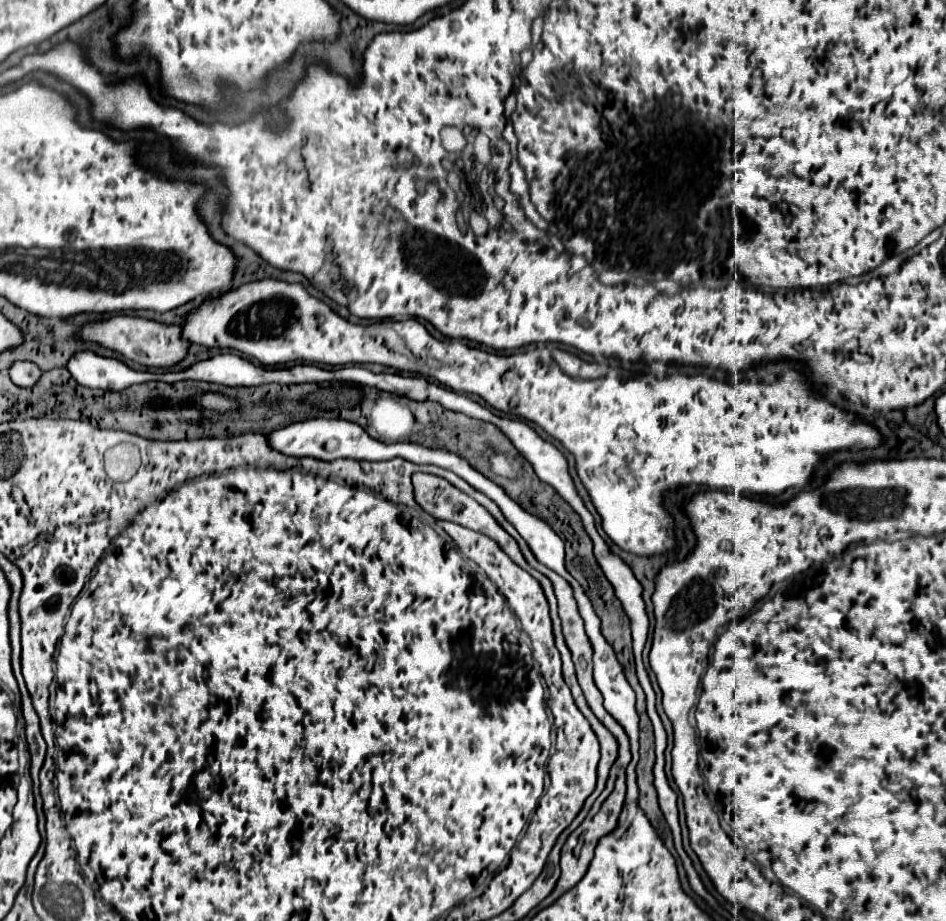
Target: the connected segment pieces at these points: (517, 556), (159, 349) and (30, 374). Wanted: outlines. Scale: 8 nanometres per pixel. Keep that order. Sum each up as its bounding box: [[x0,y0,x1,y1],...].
[[413,473,557,615],[79,315,189,367],[11,361,41,387]]

